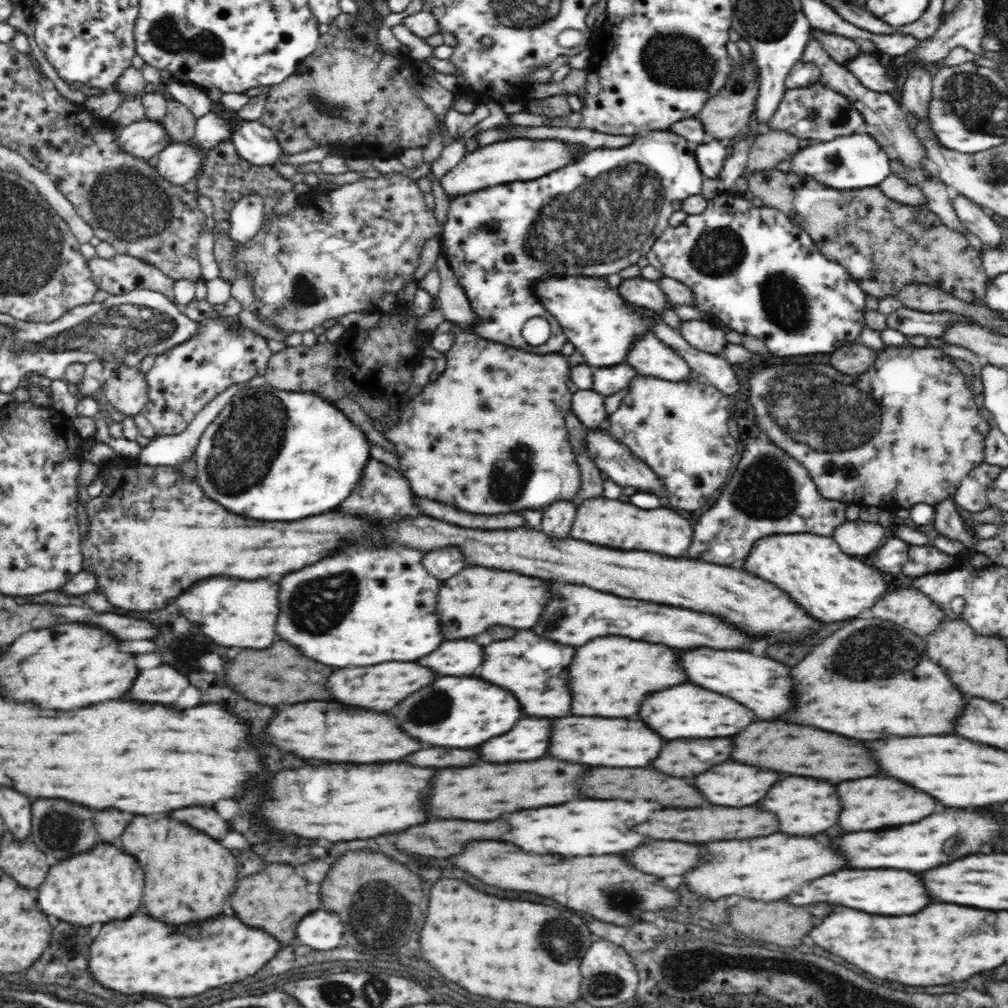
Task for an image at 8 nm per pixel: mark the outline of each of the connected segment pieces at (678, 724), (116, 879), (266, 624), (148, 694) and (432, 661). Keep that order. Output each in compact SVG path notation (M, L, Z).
M684 684L670 688L666 692L658 692L646 700L642 706L640 718L650 724L658 734L664 738L720 738L720 736L734 736L734 732L742 732L742 728L750 726L754 722L754 714L730 700L728 696L722 696L718 692L710 692L704 688L698 688L694 684Z
M98 844L90 852L76 854L50 868L46 882L38 888L38 906L64 922L92 926L96 922L132 916L140 908L142 888L142 868L112 844Z
M208 578L194 584L194 588L188 588L182 594L182 606L178 606L186 620L198 628L206 636L210 636L214 642L222 646L238 646L238 648L270 648L274 644L274 614L278 616L278 584L270 580L254 580L254 582L240 582L234 578Z
M164 664L152 670L142 670L138 682L130 690L130 696L142 702L160 702L172 704L176 702L182 692L190 686L190 680L182 676L174 666Z
M448 640L436 652L428 654L420 664L444 676L476 676L478 660L482 660L482 644L474 640Z

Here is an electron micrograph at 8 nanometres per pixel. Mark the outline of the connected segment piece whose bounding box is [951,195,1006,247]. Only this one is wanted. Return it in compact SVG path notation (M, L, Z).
M964 195L954 196L951 202L956 215L958 215L958 221L968 231L976 234L983 243L990 247L1001 245L1001 238L1006 231L1004 231L1004 227L992 221L990 213L979 207L978 204L972 203Z

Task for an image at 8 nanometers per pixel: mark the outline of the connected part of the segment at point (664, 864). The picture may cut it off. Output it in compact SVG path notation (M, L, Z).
M650 842L646 848L634 852L630 860L648 874L656 876L682 876L694 864L698 848L682 842Z

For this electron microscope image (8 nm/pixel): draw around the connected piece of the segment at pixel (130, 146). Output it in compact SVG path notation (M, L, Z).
M150 119L120 127L118 138L125 152L151 161L173 143L164 123Z

